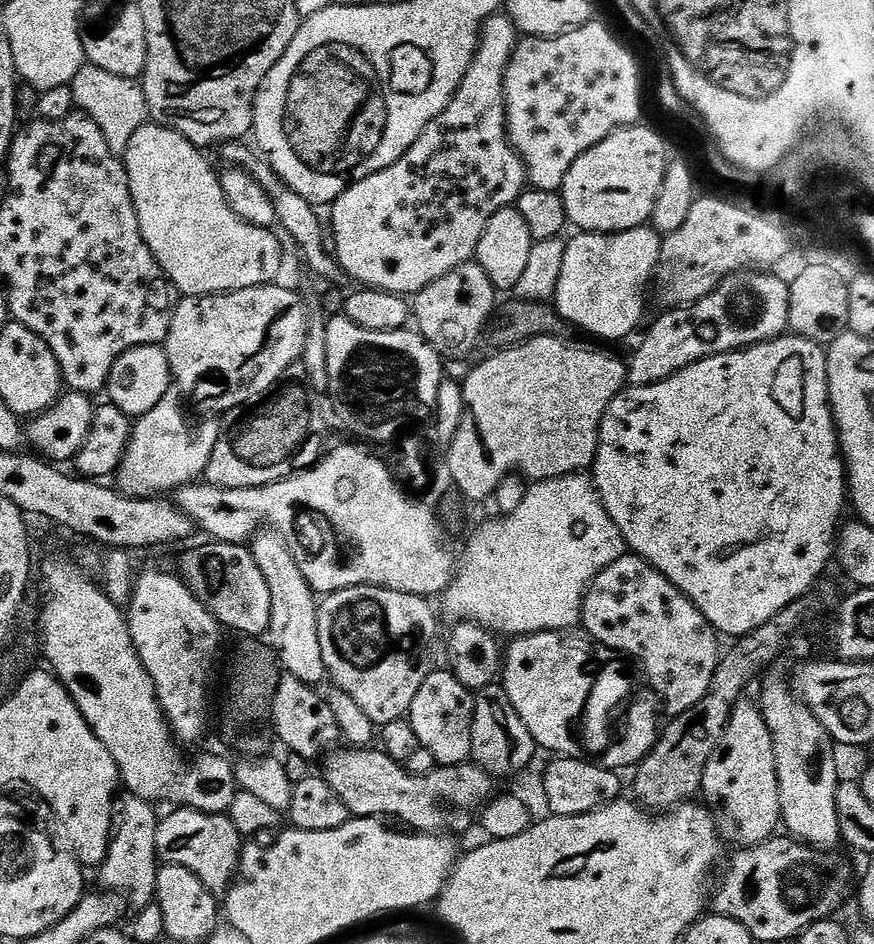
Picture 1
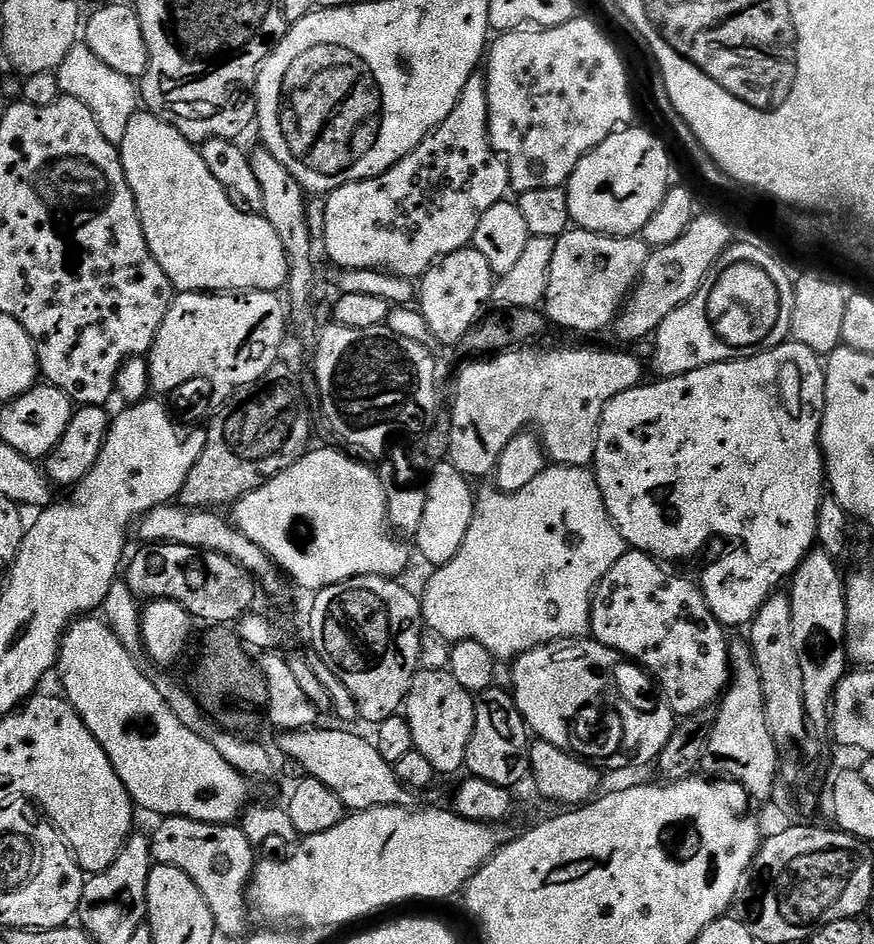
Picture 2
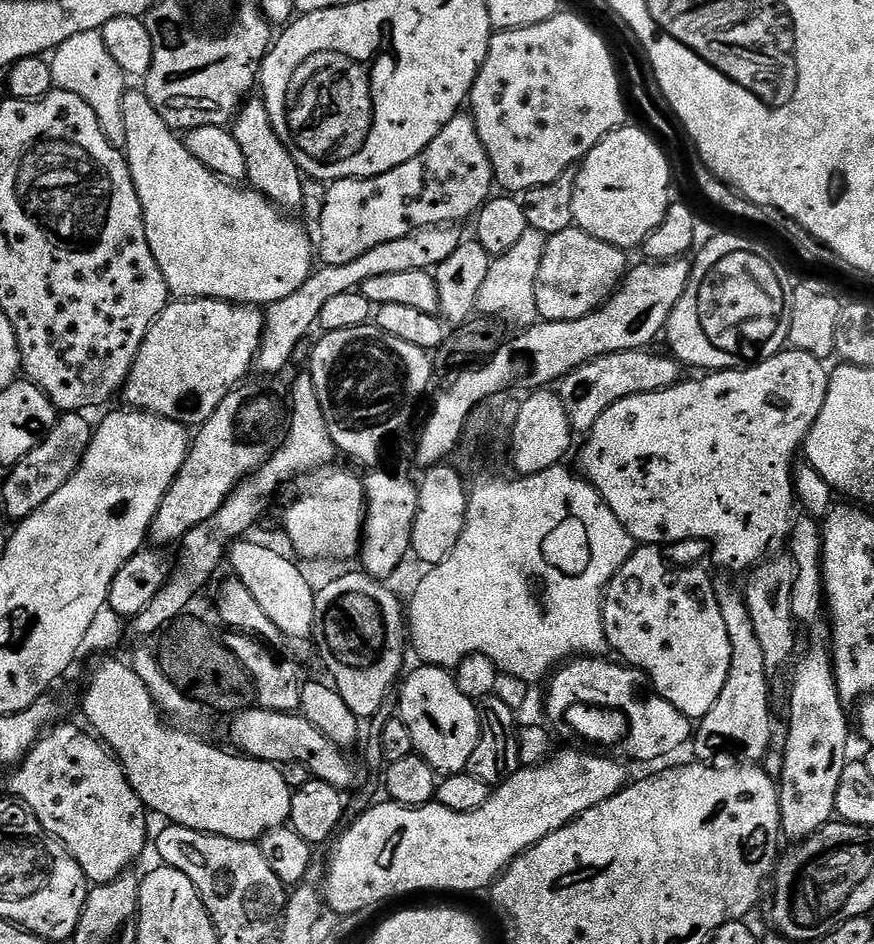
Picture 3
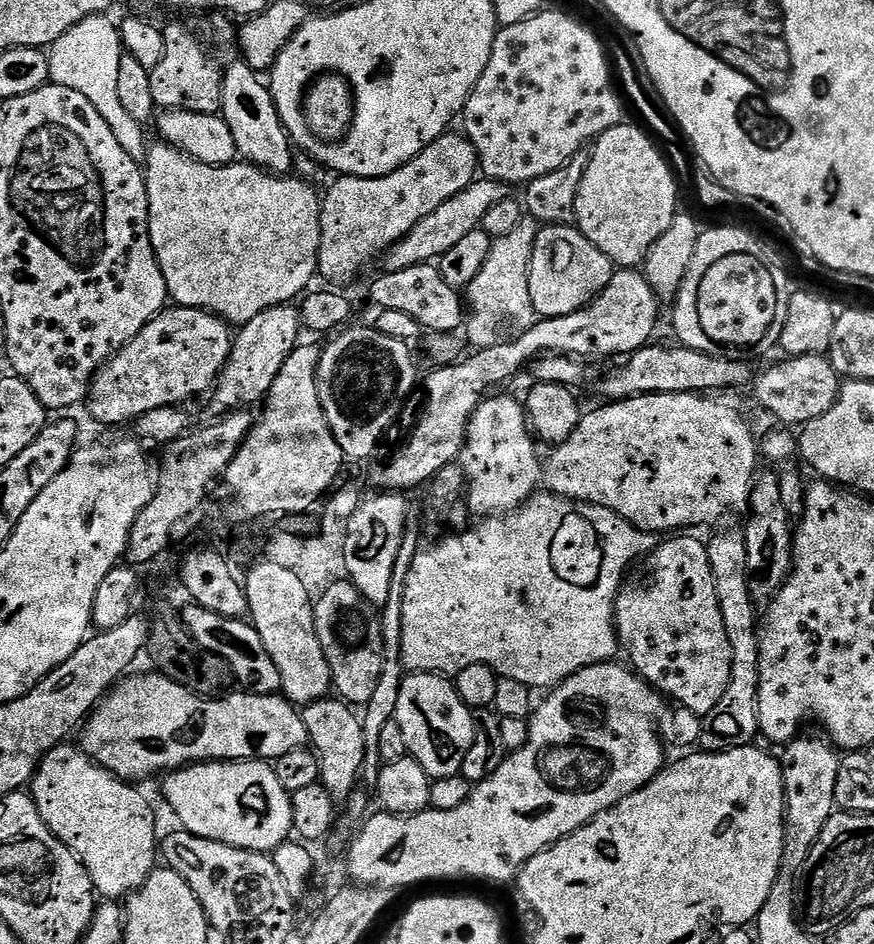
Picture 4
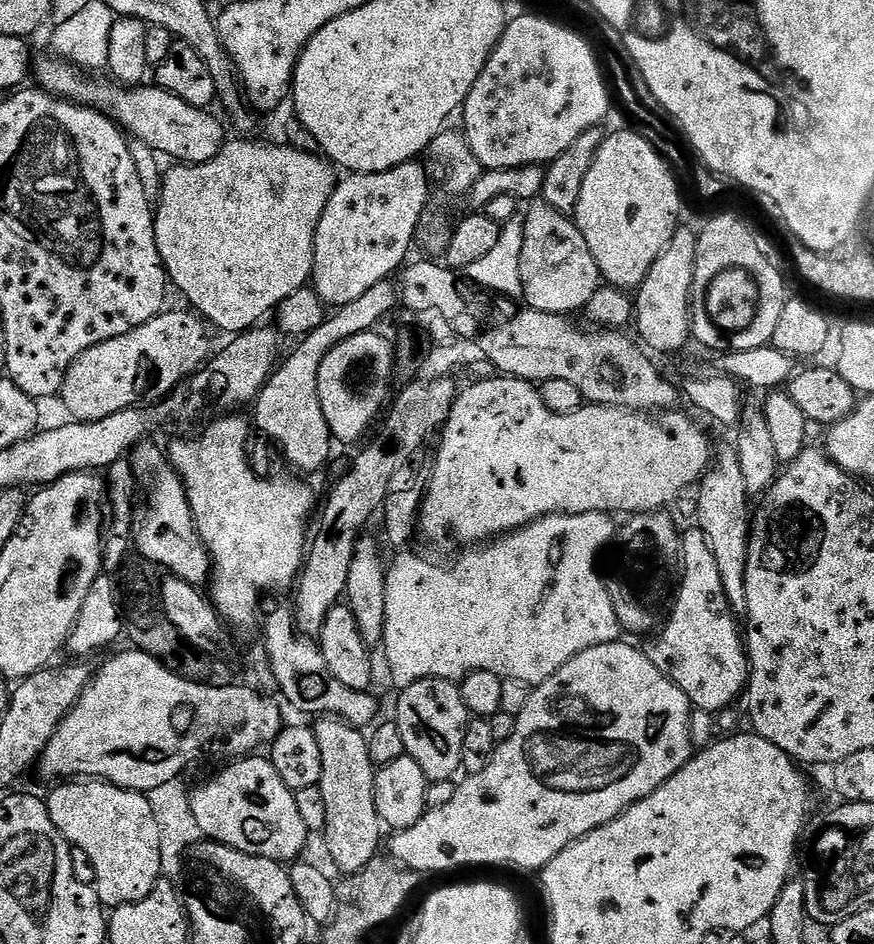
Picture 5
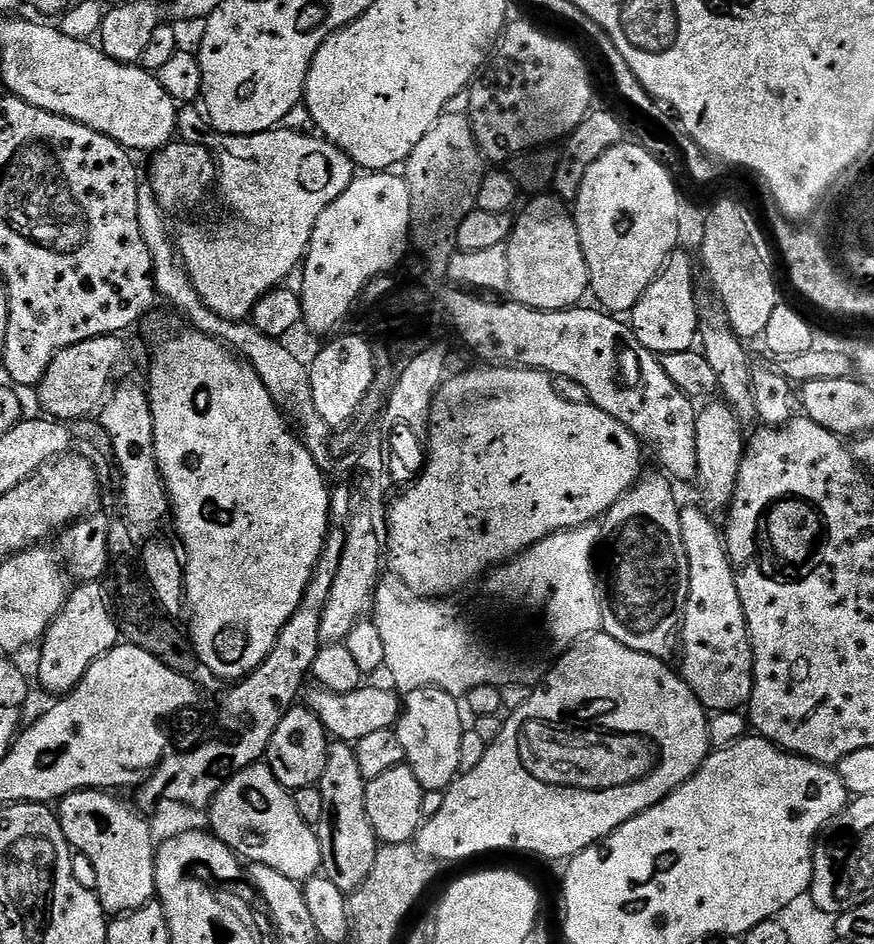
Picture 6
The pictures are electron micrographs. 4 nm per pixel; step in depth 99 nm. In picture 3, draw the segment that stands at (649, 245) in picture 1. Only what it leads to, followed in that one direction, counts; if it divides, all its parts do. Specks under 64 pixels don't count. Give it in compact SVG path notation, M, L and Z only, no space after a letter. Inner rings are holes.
M575 226L548 237L546 254L542 254L542 266L538 269L536 283L536 305L540 311L540 320L573 320L582 318L600 307L620 286L629 267L629 253L616 248L610 242L602 242Z

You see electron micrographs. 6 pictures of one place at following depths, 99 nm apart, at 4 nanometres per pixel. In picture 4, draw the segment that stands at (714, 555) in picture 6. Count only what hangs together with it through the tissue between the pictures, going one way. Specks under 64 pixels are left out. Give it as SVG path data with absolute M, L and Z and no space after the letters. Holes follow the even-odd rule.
M676 534L665 542L657 543L656 548L650 554L652 560L652 581L648 585L625 583L621 587L619 594L616 595L616 637L620 639L620 646L623 655L626 657L627 663L639 675L643 676L657 692L663 694L669 701L675 702L681 708L689 708L694 710L694 714L698 714L703 718L710 710L714 710L714 706L722 698L722 694L726 694L726 686L730 686L730 642L726 638L726 626L722 626L722 610L718 610L718 594L714 590L714 574L710 570L710 558L708 557L708 545L702 539L692 536L696 534Z

